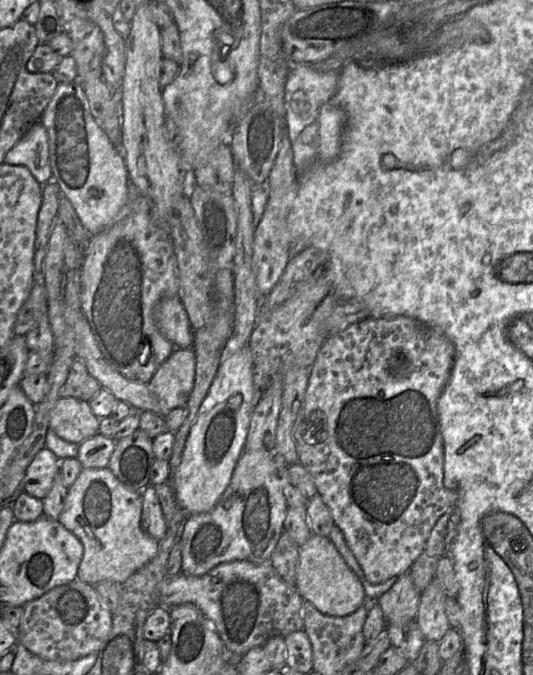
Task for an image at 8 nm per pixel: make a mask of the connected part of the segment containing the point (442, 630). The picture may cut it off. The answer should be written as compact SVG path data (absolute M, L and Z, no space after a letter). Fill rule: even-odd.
M434 578L421 592L415 622L425 640L439 642L451 628L445 613L446 598L447 596Z

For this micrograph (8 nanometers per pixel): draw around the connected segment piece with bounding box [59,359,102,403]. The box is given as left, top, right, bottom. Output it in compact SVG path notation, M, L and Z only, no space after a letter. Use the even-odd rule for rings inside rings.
M75 359L59 395L60 398L72 397L89 403L101 389L100 383L88 372L83 362Z

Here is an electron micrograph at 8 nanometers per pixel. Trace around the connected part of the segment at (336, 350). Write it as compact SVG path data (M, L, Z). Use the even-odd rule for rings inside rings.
M393 316L393 317L382 317L382 318L368 318L357 323L351 324L344 330L330 335L326 338L321 348L319 349L314 362L309 370L307 388L305 391L304 401L293 427L293 438L296 445L296 452L298 457L298 463L302 465L312 476L315 486L317 488L318 495L324 501L324 503L329 508L331 515L333 517L334 525L337 526L344 535L345 541L351 552L354 554L356 560L361 566L365 578L371 584L379 584L391 577L400 577L403 574L407 573L414 563L414 561L424 552L426 541L431 533L432 528L434 527L437 520L447 511L451 510L456 506L458 494L445 487L443 483L443 473L444 473L444 448L443 448L443 439L440 432L440 426L438 422L438 412L437 412L437 403L439 397L444 390L454 365L455 359L455 347L450 339L448 339L441 331L431 326L428 326L414 318L407 316Z

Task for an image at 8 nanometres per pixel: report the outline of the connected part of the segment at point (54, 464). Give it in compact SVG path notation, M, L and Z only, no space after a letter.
M47 447L40 450L27 467L23 492L43 500L49 493L59 470L60 460Z

